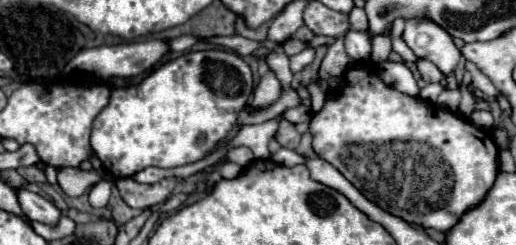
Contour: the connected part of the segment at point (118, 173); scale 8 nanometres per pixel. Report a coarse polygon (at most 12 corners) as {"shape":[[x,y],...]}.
{"shape":[[190,52],[114,88],[90,146],[112,178],[226,140],[252,72]]}

